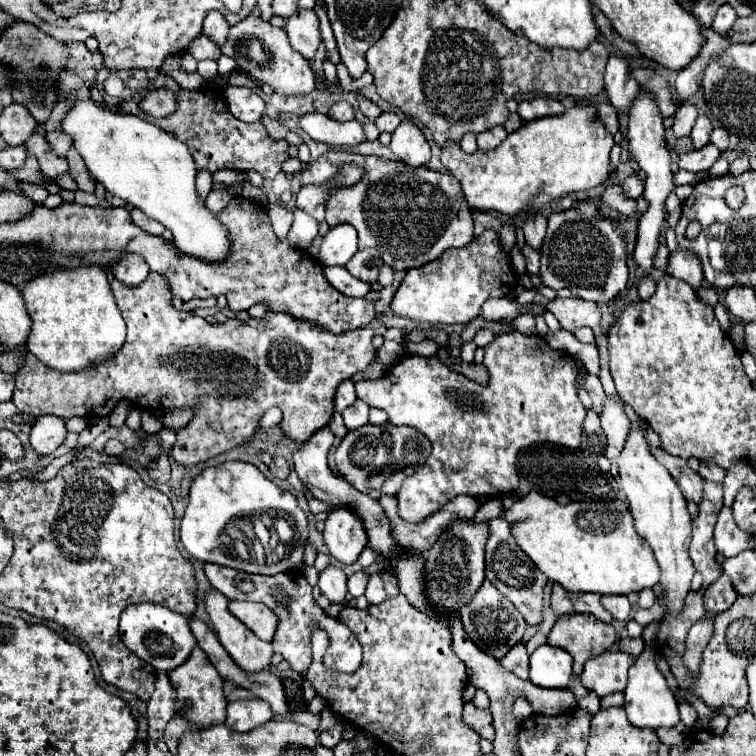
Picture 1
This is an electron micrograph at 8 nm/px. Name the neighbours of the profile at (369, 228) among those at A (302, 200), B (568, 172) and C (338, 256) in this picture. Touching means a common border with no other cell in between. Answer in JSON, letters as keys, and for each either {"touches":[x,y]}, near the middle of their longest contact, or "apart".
{"A":{"touches":[325,203]},"B":{"touches":[460,189]},"C":{"touches":[353,228]}}

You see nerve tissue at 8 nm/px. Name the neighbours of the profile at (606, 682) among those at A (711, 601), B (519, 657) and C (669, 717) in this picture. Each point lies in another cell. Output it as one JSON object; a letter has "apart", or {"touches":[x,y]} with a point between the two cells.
{"A":"apart","B":"apart","C":{"touches":[627,673]}}

